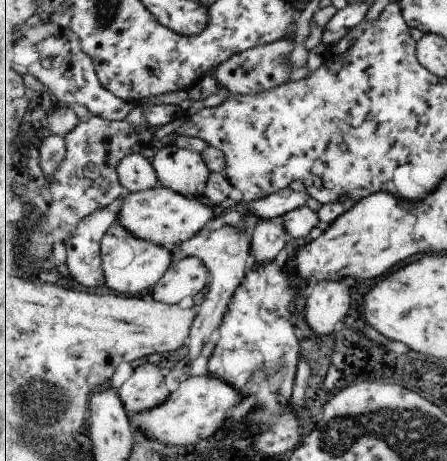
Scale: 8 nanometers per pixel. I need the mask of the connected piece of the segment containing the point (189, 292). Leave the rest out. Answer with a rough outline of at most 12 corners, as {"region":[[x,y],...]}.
{"region":[[199,258],[174,262],[151,294],[175,305],[209,278]]}

